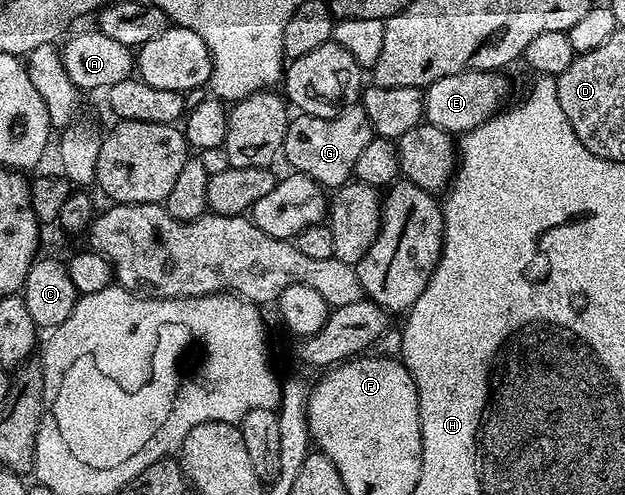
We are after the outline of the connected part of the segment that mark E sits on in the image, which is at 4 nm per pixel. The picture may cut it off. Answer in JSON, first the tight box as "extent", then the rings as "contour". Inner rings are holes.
{"extent":[423,67,507,135],"contour":[[[472,67],[465,73],[445,75],[445,79],[437,79],[432,85],[426,86],[423,94],[423,116],[426,124],[441,127],[441,131],[452,135],[462,135],[481,127],[481,123],[500,112],[504,104],[502,101],[507,97],[504,74],[480,69]]]}

